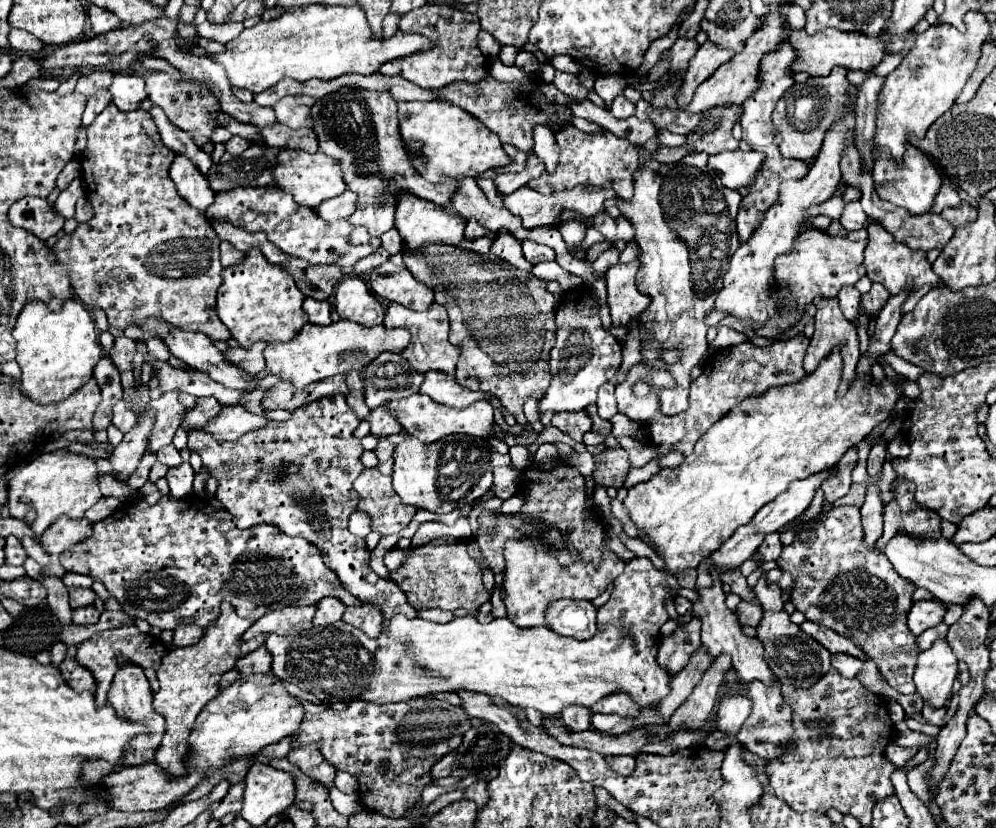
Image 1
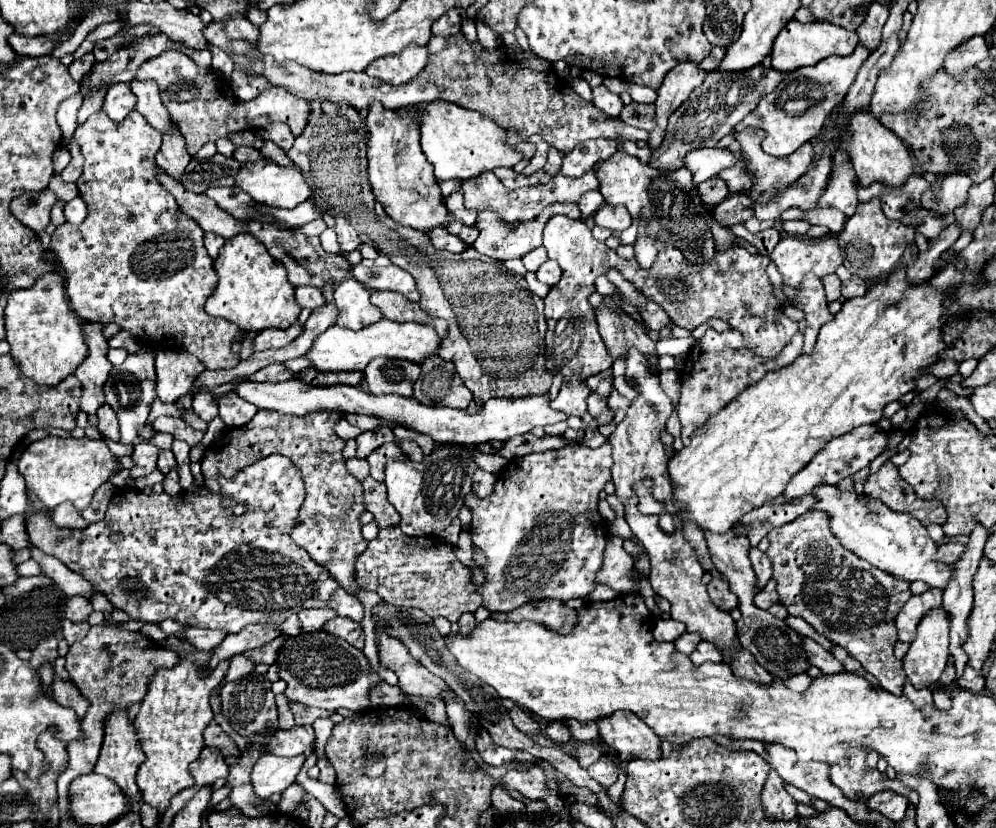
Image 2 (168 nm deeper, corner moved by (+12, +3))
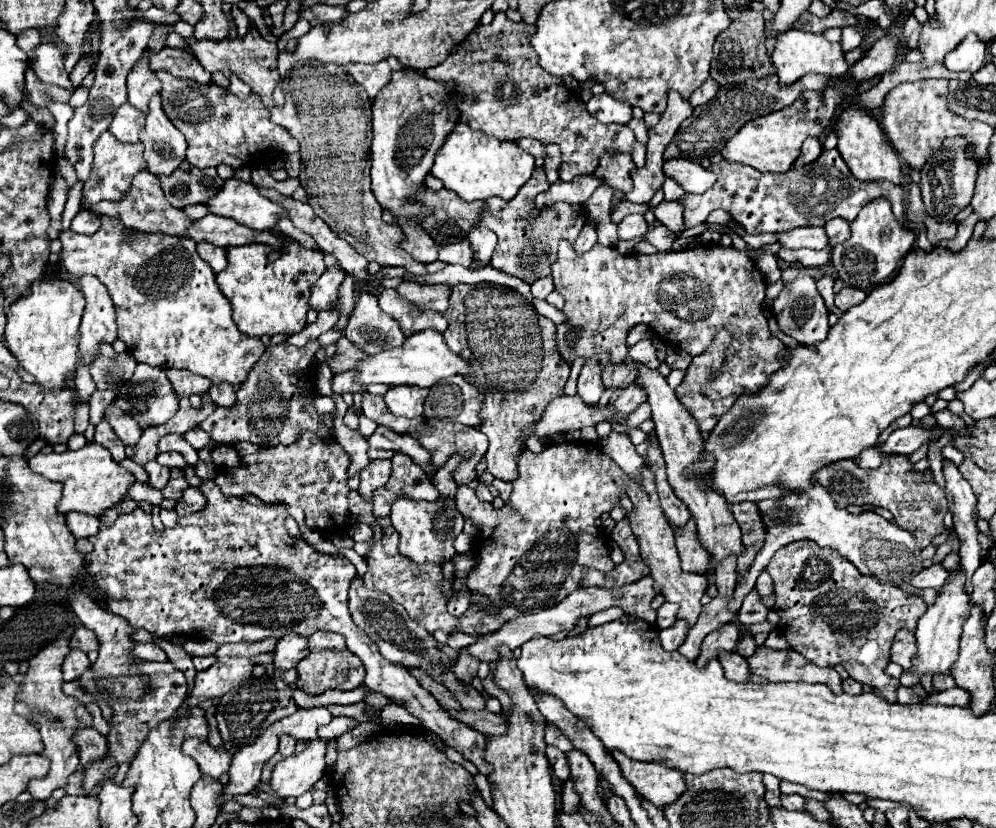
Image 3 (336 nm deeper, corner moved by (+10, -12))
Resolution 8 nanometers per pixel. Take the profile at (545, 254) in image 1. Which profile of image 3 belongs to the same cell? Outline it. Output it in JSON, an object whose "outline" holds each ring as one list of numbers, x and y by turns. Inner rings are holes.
{"outline":[[549,276,549,278,543,278,543,280,537,280,537,282,531,286,531,294,533,294,535,298,541,298,541,300,545,300,553,290,555,290,555,288,553,288,553,278,551,278,551,276]]}

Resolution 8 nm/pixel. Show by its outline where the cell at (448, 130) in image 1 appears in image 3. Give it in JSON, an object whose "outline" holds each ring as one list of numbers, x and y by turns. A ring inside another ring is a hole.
{"outline":[[459,122,455,130,447,136,431,168,433,176,443,180,445,190,455,192,465,202,487,200,491,196,513,200,521,190,521,186,531,178,533,170,535,170,535,158,529,152,521,150,515,142,497,140,483,132,475,132,463,122]]}

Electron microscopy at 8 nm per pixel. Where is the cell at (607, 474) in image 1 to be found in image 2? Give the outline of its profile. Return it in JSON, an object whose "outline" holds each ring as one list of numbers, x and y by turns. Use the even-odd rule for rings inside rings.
{"outline":[[577,443,565,445,557,451,531,453,511,459,505,465,489,497,477,499,473,493,469,493,465,499,465,505,473,509,469,533,473,543,487,555,487,563,483,565,487,581,483,587,477,587,477,591,483,595,483,605,491,613,507,613,531,599,545,599,549,595,555,595,555,599,585,599,595,589,597,571,603,565,607,529,607,523,597,511,597,503,605,483,611,481,611,451,611,443,605,443,597,449]]}

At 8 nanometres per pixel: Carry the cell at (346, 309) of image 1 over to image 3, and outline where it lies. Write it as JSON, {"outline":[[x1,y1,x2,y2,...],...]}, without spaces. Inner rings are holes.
{"outline":[[361,292,359,296,355,312,347,324,347,338,367,354,379,354,405,342,399,322,385,314,377,304,377,296,369,292]]}

